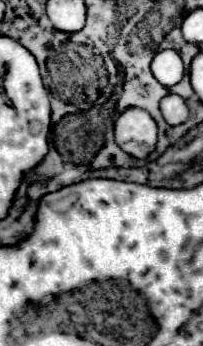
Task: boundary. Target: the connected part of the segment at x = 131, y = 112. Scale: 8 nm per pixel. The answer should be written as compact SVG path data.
M129 108L115 122L117 146L133 158L147 158L157 144L157 124L149 112Z

